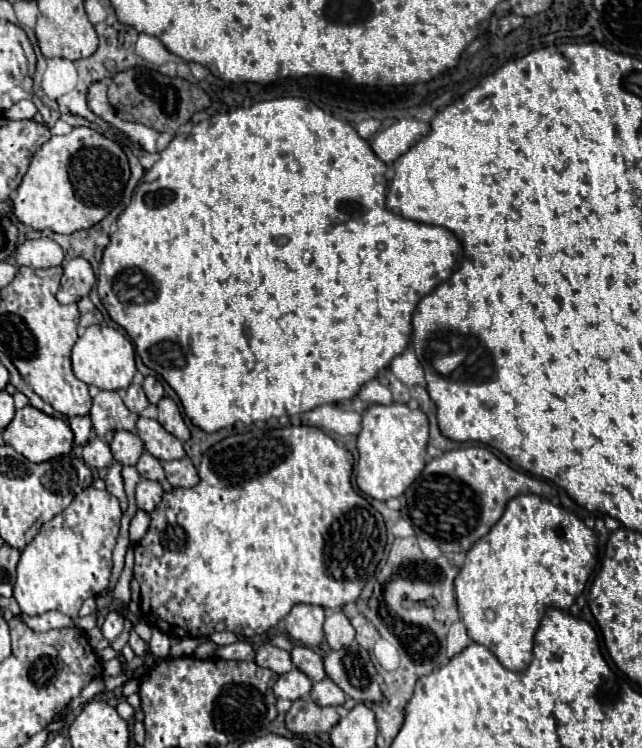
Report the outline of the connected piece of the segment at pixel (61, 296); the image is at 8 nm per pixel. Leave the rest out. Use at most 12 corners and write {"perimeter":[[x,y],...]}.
{"perimeter":[[68,259],[56,299],[78,303],[96,283],[86,259]]}

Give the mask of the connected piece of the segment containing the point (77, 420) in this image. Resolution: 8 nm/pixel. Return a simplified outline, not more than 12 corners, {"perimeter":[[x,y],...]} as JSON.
{"perimeter":[[70,417],[74,443],[84,445],[90,437],[90,417]]}

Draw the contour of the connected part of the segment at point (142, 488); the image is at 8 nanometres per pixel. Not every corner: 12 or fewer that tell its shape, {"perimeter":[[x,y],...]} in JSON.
{"perimeter":[[140,479],[138,509],[150,513],[162,499],[158,481]]}

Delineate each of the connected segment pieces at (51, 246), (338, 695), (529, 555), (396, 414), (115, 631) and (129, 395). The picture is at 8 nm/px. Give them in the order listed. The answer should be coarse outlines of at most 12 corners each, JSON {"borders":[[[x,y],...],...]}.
{"borders":[[[50,237],[28,239],[16,249],[18,265],[62,265],[62,247]],[[332,679],[314,683],[310,699],[318,705],[344,705],[346,695]],[[514,497],[454,581],[474,643],[532,661],[548,607],[596,567],[596,535]],[[402,403],[370,405],[356,483],[400,497],[426,465],[428,419]],[[108,613],[102,635],[112,641],[122,633],[122,615]],[[142,385],[124,391],[124,405],[138,415],[148,407]]]}

